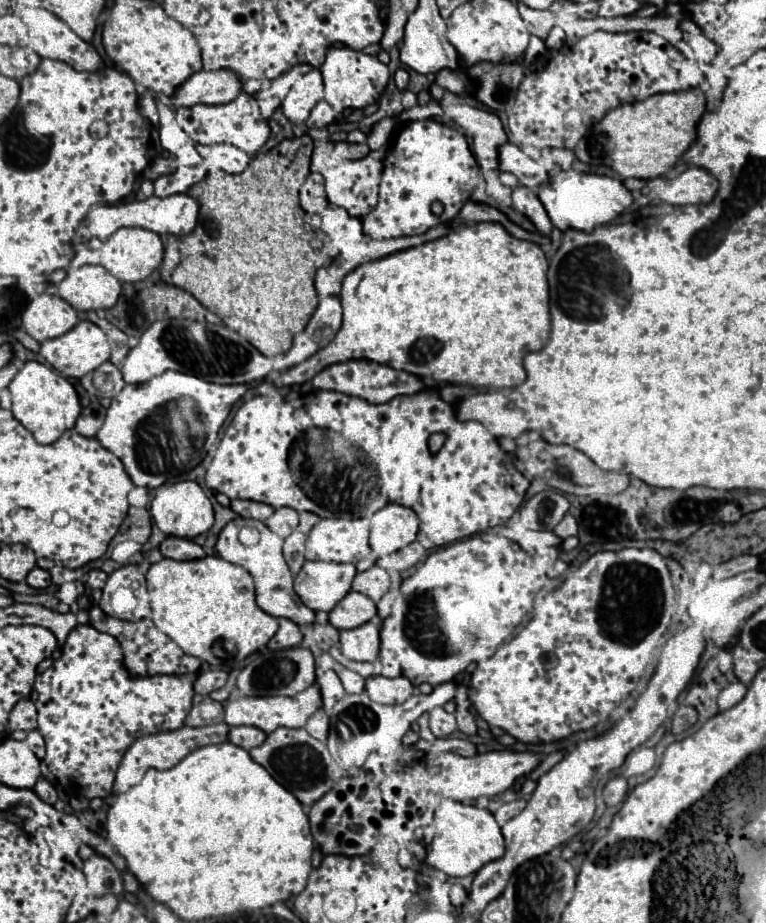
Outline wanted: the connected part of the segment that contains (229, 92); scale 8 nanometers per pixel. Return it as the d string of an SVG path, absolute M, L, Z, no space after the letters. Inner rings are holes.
M198 71L176 89L174 97L170 97L170 107L192 107L198 103L224 105L236 99L240 91L242 81L234 71Z

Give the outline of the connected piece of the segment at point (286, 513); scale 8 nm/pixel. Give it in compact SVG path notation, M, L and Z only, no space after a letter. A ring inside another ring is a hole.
M280 507L274 511L272 517L266 519L266 525L270 531L274 531L278 537L286 539L296 527L298 527L298 513L290 507Z

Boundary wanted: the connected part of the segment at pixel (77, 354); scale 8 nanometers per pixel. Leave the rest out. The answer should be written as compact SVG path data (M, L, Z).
M80 321L76 323L76 327L56 339L48 339L40 345L40 355L46 359L46 363L50 367L54 367L60 375L68 377L68 379L80 379L84 377L88 371L94 371L96 367L100 367L104 361L110 359L110 347L106 341L106 335L100 327L96 327L90 321Z

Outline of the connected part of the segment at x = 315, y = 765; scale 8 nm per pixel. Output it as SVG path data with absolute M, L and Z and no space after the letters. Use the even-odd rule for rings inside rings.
M278 727L272 731L266 741L254 749L250 749L250 755L256 763L260 763L284 789L292 791L296 799L310 807L314 801L318 801L332 785L332 757L328 753L328 747L306 733L306 729L288 729Z

